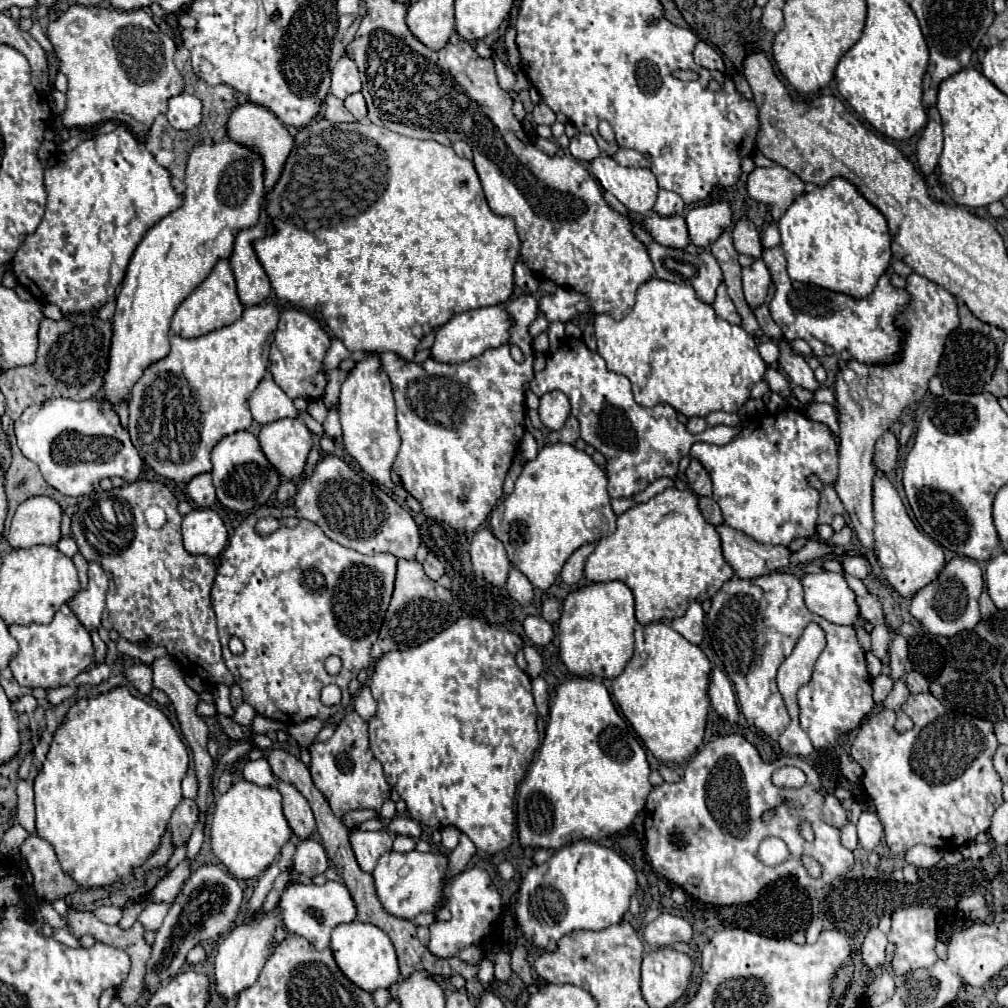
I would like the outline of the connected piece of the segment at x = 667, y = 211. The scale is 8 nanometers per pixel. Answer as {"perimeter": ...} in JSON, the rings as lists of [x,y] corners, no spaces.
{"perimeter":[[[660,190],[654,212],[658,212],[660,216],[674,216],[674,214],[682,214],[684,210],[686,210],[686,204],[676,192]]]}

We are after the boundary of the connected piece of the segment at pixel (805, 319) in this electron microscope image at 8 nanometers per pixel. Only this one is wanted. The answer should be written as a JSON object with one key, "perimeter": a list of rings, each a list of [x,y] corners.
{"perimeter":[[[780,246],[768,248],[762,254],[772,280],[776,284],[776,294],[770,300],[768,308],[774,322],[782,328],[788,342],[802,338],[812,348],[813,354],[823,357],[827,354],[840,354],[848,350],[852,358],[860,364],[894,364],[900,360],[904,332],[894,324],[896,314],[902,314],[908,308],[910,294],[904,288],[894,288],[890,276],[884,274],[874,292],[868,298],[852,298],[840,292],[832,292],[812,284],[796,284],[786,272],[786,258]]]}

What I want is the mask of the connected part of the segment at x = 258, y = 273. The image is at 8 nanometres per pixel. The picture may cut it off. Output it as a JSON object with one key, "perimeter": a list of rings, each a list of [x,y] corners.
{"perimeter":[[[262,210],[262,216],[260,216],[260,222],[254,226],[254,228],[248,228],[248,230],[242,230],[238,236],[236,236],[236,242],[234,242],[234,252],[232,252],[232,258],[230,258],[230,266],[232,266],[232,272],[234,272],[234,278],[236,278],[236,286],[238,286],[238,298],[244,306],[256,306],[256,304],[262,304],[272,288],[270,288],[270,280],[262,268],[262,264],[258,262],[256,254],[254,254],[254,248],[252,248],[252,240],[256,238],[262,238],[264,234],[268,234],[270,226],[268,226],[268,214],[264,214]]]}

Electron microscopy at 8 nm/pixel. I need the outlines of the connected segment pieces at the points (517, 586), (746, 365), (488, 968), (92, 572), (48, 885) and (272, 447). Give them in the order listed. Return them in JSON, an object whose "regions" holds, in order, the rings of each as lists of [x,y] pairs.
{"regions":[[[[516,568],[510,570],[508,574],[508,584],[506,584],[508,594],[518,600],[520,604],[528,604],[534,598],[534,586],[530,584],[530,580]]],[[[652,278],[638,288],[636,306],[620,322],[608,314],[594,316],[598,354],[606,360],[608,370],[624,374],[632,382],[634,400],[640,406],[652,408],[660,402],[670,404],[676,412],[692,416],[708,416],[710,412],[738,412],[750,398],[750,388],[764,378],[766,364],[758,354],[754,338],[740,326],[734,326],[714,314],[710,304],[696,298],[692,286],[674,284]]],[[[484,958],[480,962],[480,968],[478,968],[478,976],[476,978],[480,982],[492,982],[492,978],[494,978],[494,964],[488,958]]],[[[92,562],[88,568],[88,588],[86,592],[78,592],[68,600],[70,610],[76,614],[80,624],[88,630],[94,632],[100,626],[100,616],[106,604],[106,592],[108,592],[108,576],[104,574],[102,566]]],[[[30,834],[20,846],[20,856],[32,872],[32,886],[38,898],[52,902],[78,890],[76,882],[62,872],[52,846],[40,836]]],[[[282,418],[262,426],[260,446],[286,480],[298,478],[312,450],[312,434],[300,418]]]]}

